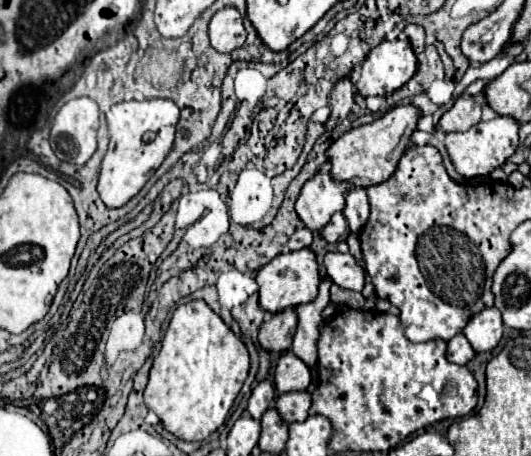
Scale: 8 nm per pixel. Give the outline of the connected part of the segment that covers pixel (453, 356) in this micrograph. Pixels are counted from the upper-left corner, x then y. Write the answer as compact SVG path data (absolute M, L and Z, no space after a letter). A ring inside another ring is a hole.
M457 334L447 342L447 360L449 362L467 364L473 356L475 356L475 352L463 334Z

